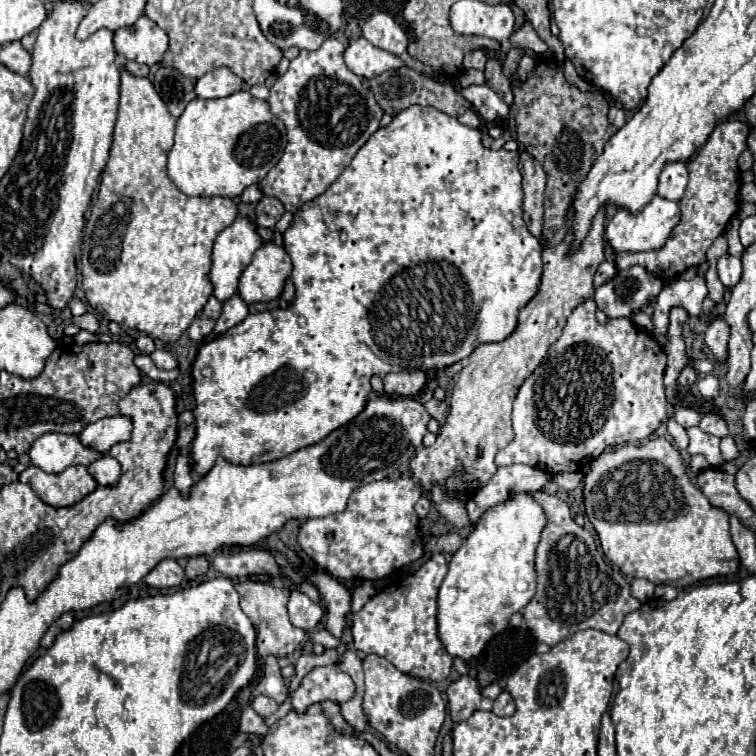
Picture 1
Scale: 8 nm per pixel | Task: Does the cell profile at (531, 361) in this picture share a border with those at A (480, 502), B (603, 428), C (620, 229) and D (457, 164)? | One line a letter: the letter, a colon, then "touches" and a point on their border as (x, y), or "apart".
A: touches (490, 479)
B: touches (529, 376)
C: touches (604, 231)
D: touches (518, 311)

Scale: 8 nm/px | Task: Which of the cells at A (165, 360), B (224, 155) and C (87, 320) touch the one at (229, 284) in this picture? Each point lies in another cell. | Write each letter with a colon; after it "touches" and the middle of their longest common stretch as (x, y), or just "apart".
A: apart
B: apart
C: apart

